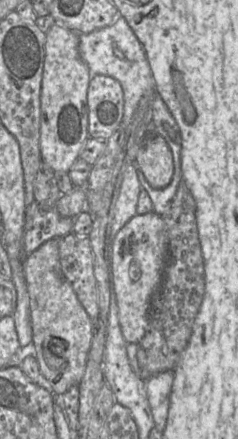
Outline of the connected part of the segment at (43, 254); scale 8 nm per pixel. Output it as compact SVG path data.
M59 238L46 241L24 260L25 277L30 298L35 358L42 376L51 385L54 396L79 385L92 345L93 324L64 277L59 259Z

